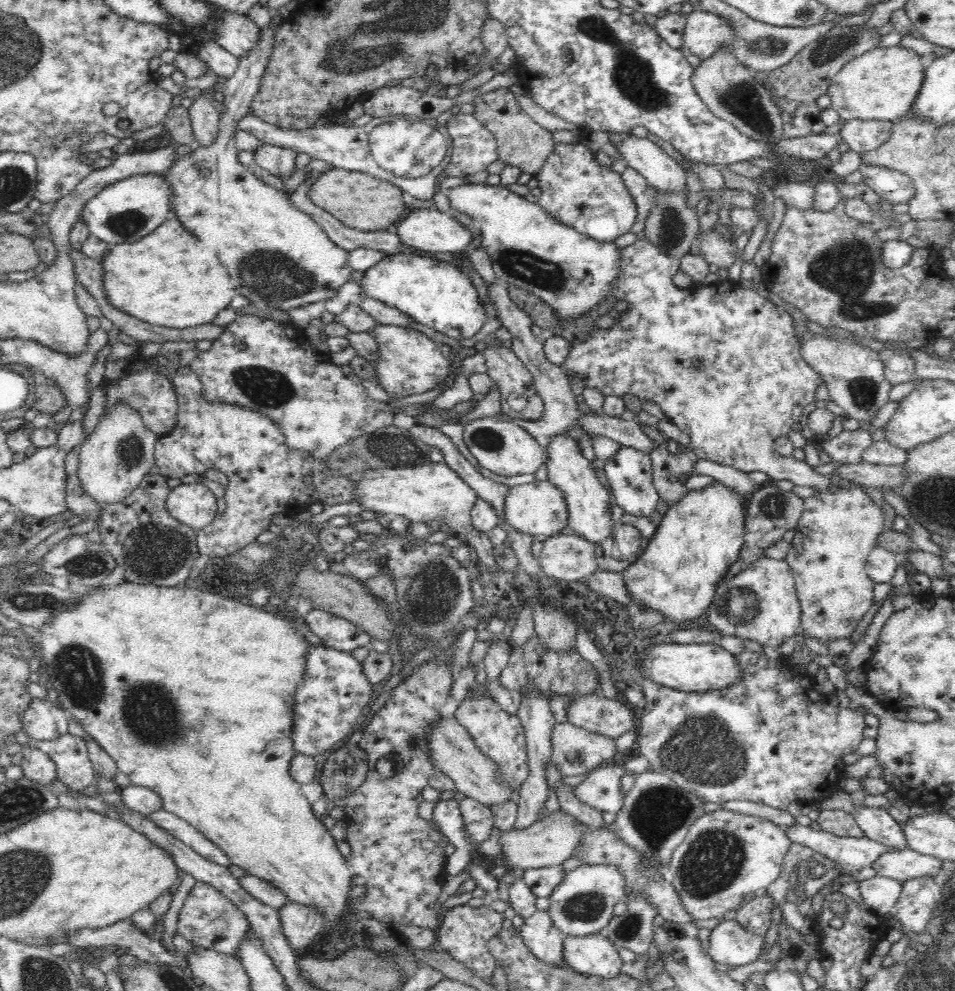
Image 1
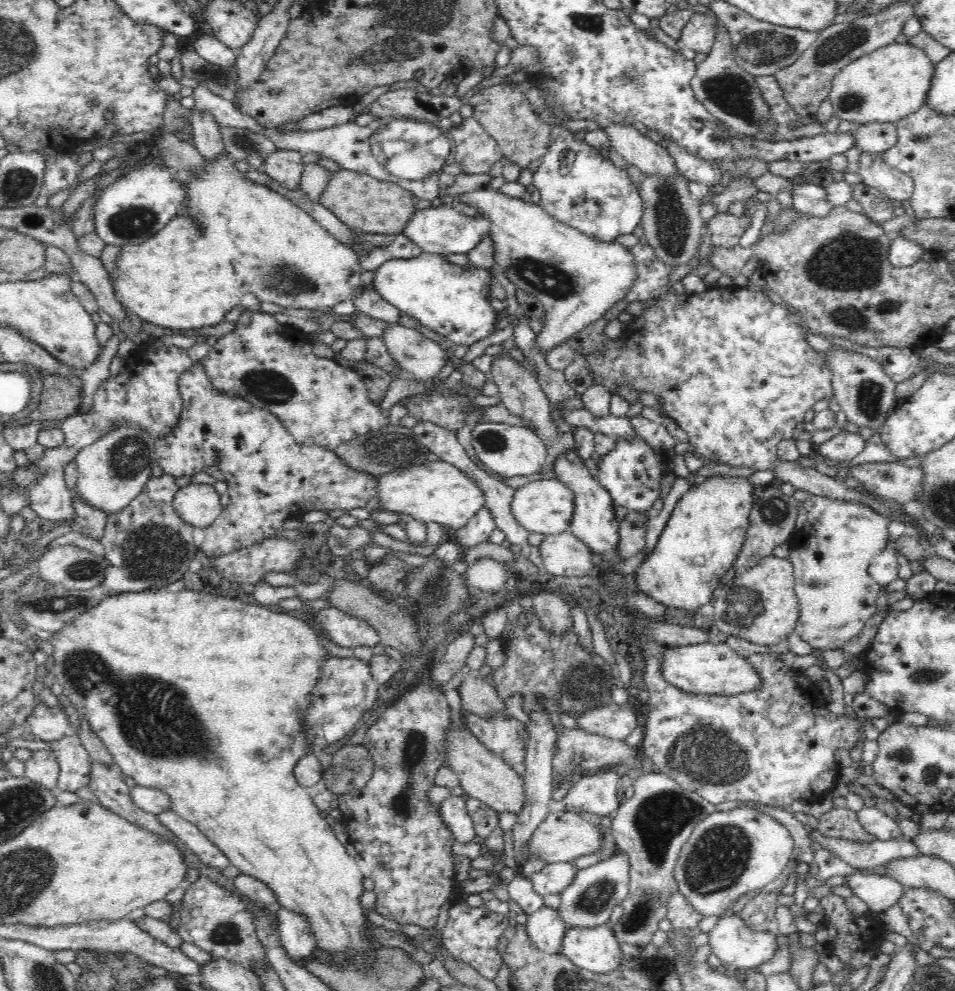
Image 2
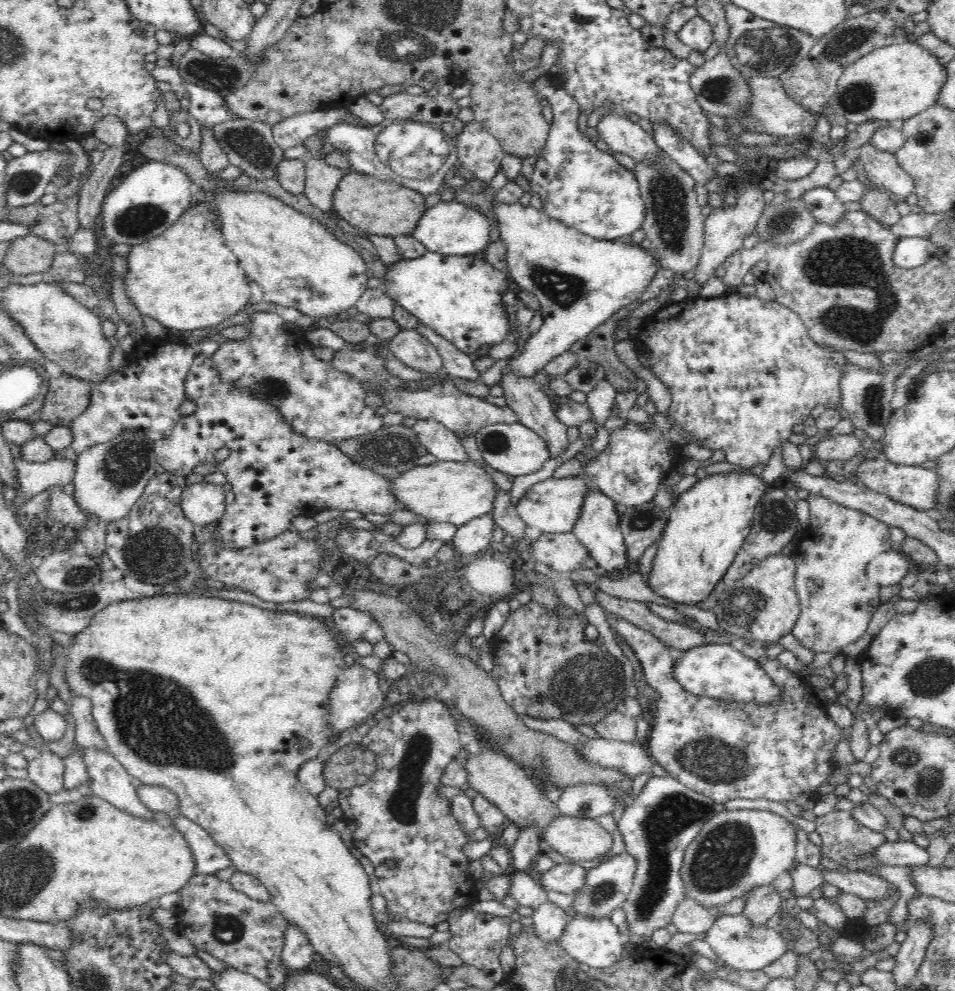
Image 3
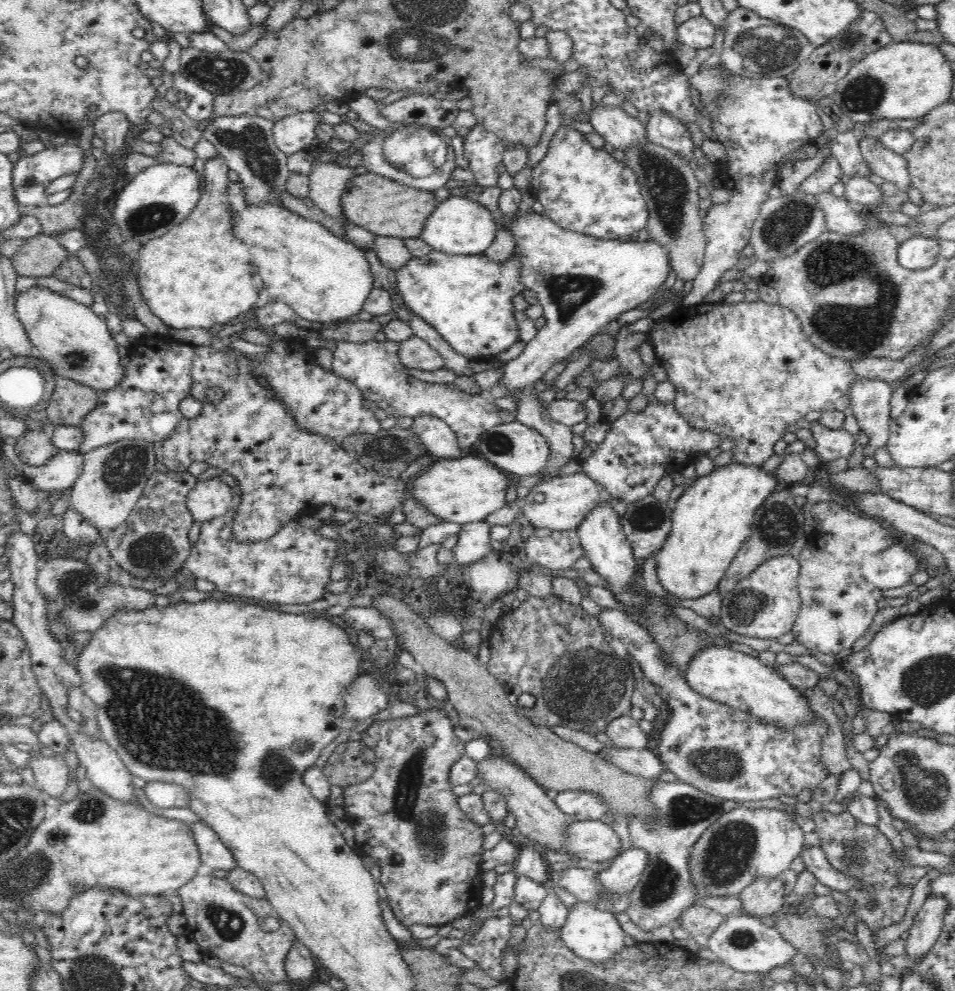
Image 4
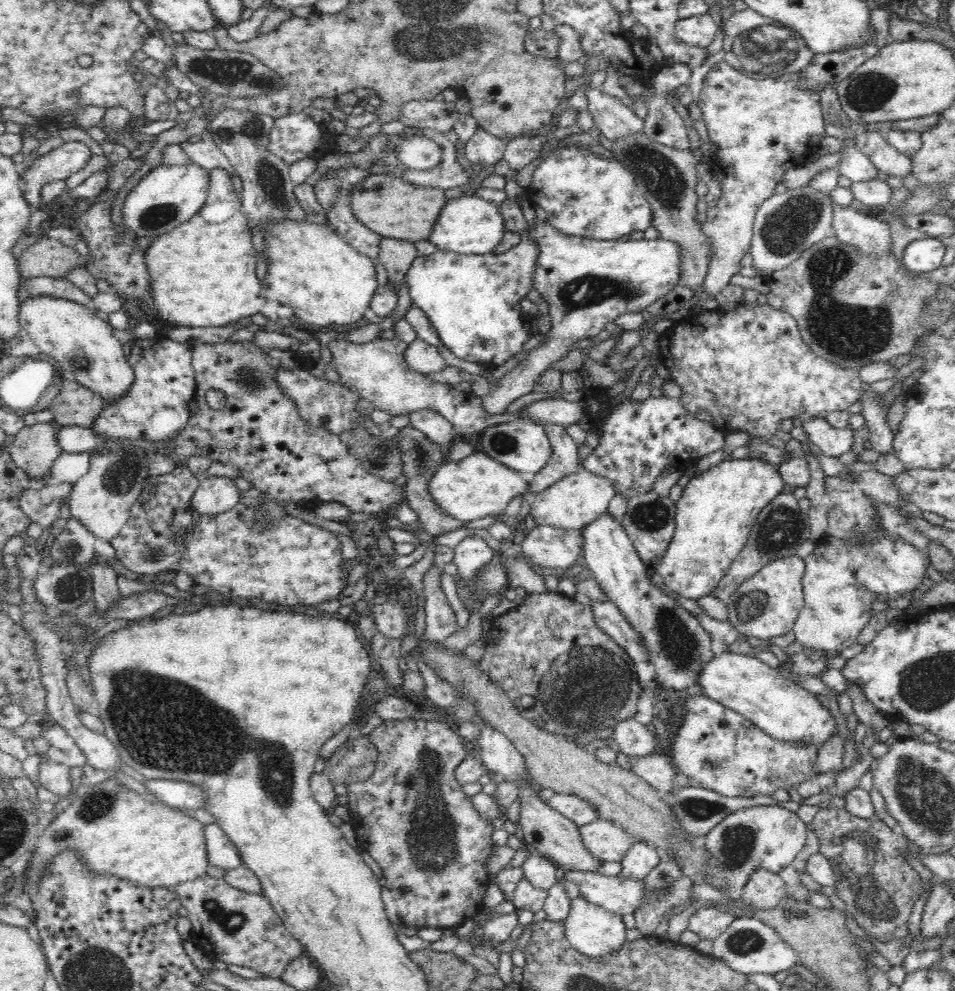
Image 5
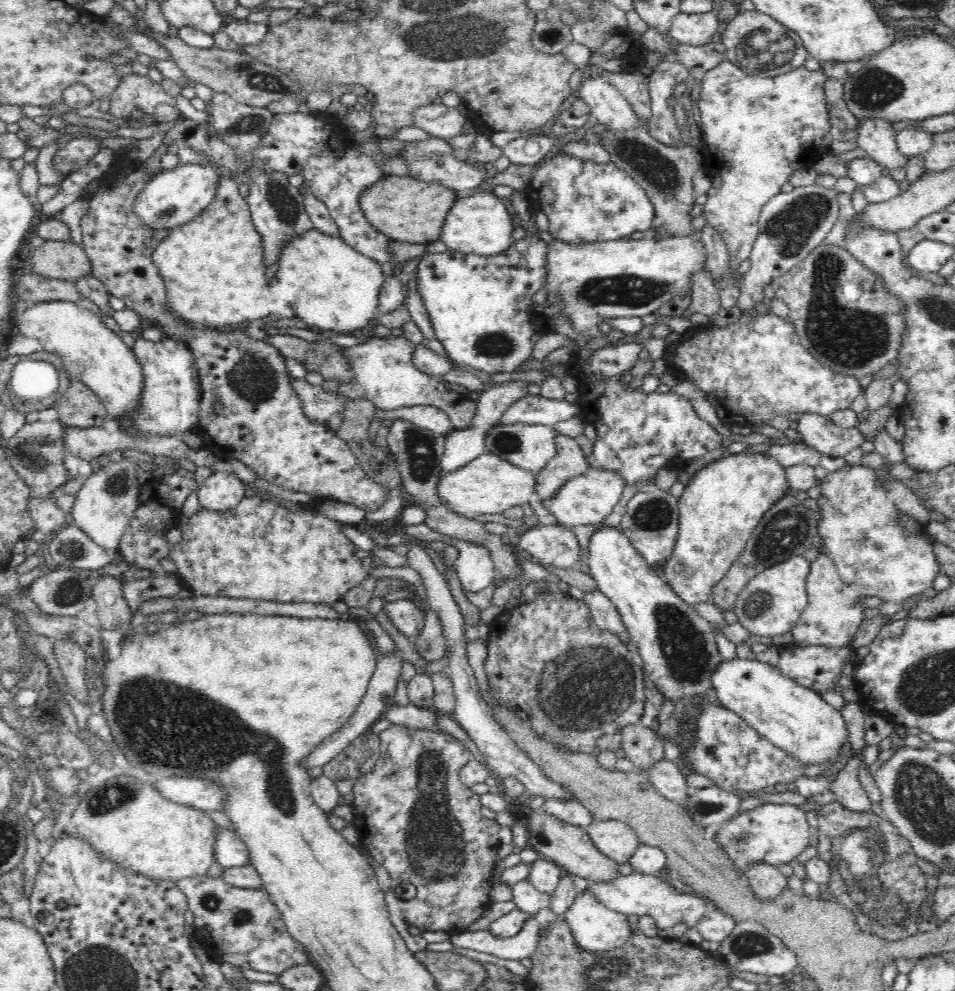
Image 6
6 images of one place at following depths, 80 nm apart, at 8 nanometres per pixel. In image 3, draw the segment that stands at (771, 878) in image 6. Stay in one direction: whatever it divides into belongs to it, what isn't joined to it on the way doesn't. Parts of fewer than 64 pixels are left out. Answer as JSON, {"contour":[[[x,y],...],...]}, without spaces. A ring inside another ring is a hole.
{"contour":[[[770,884],[756,886],[746,895],[742,914],[754,925],[765,926],[766,922],[780,910],[780,892]]]}

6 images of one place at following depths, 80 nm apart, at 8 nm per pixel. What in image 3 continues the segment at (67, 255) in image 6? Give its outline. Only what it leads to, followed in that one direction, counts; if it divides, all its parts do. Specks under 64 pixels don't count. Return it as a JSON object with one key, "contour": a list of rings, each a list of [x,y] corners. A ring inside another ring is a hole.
{"contour":[[[28,232],[27,236],[16,236],[1,264],[15,276],[39,272],[48,277],[48,270],[58,248],[54,243]]]}

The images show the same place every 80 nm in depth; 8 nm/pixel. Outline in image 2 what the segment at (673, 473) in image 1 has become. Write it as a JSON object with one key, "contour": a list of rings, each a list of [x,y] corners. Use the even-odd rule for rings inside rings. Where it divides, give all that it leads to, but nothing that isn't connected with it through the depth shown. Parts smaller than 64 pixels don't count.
{"contour":[[[638,414],[630,419],[632,427],[636,429],[637,436],[640,436],[652,448],[654,453],[658,455],[663,476],[673,472],[673,462],[676,455],[674,446],[677,444],[676,438],[666,431],[666,428],[660,422],[650,421],[641,414]]]}

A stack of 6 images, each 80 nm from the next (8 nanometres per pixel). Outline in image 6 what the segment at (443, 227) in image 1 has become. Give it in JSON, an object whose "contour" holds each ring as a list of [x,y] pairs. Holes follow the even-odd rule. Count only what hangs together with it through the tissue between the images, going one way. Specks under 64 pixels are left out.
{"contour":[[[495,192],[477,193],[468,198],[458,198],[446,216],[440,241],[450,251],[490,257],[506,252],[514,244],[512,234],[516,228],[512,216]]]}

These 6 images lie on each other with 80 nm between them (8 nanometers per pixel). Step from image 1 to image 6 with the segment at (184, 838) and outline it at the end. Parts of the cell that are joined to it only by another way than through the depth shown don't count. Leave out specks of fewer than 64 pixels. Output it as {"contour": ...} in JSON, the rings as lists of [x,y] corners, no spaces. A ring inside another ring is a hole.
{"contour":[[[220,827],[214,841],[215,862],[222,868],[249,864],[249,850],[244,841],[233,831]]]}

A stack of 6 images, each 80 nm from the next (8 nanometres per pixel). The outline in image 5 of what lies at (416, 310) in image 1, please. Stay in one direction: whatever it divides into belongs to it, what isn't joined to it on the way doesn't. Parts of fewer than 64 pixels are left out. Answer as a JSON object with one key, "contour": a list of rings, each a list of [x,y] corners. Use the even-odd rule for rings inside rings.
{"contour":[[[506,198],[500,205],[500,215],[506,228],[519,230],[522,241],[505,254],[462,254],[438,251],[434,254],[418,256],[405,274],[405,286],[408,288],[413,306],[420,307],[438,337],[442,339],[452,354],[468,362],[478,362],[484,368],[492,370],[504,364],[509,358],[522,352],[522,345],[529,339],[523,324],[525,315],[521,313],[520,298],[527,296],[533,288],[534,267],[538,260],[538,245],[530,239],[528,224],[524,219],[518,200]]]}

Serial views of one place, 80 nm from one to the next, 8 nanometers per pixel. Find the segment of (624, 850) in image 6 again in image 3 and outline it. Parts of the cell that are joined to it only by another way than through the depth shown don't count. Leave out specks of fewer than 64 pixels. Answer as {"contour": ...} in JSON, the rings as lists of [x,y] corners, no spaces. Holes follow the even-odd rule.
{"contour":[[[554,817],[540,838],[552,850],[577,863],[601,858],[612,848],[612,835],[596,819]]]}

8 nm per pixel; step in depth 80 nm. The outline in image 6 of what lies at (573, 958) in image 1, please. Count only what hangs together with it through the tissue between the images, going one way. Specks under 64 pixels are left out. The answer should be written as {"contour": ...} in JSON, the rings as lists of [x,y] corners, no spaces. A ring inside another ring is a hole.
{"contour":[[[589,890],[582,891],[575,898],[572,906],[566,910],[564,914],[565,921],[569,924],[570,930],[572,930],[572,935],[578,943],[578,947],[586,952],[606,952],[621,946],[631,938],[635,927],[628,923],[628,917],[626,914],[616,911],[615,909],[610,909],[604,906]]]}

